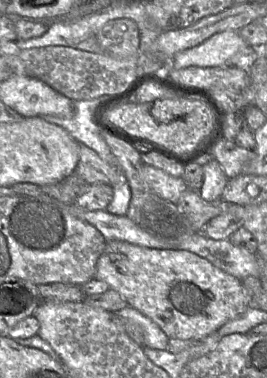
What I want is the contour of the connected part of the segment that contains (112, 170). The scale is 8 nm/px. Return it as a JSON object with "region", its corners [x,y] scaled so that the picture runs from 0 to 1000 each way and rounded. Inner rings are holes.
{"region":[[[300,381],[296,426],[277,460],[303,468],[330,487],[382,484],[416,492],[431,484],[476,479],[442,434],[404,434],[315,381]]]}

